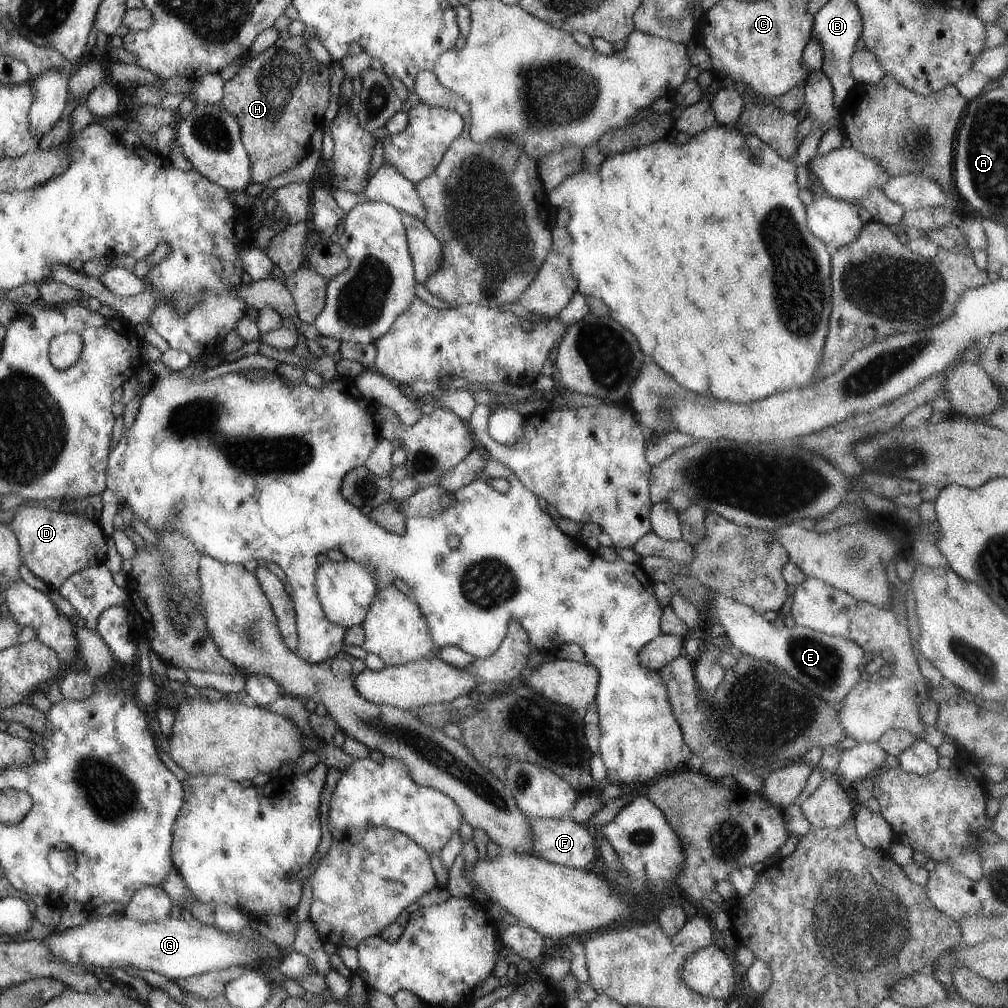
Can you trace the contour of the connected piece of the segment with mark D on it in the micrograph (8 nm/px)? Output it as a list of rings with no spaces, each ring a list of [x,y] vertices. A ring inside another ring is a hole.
[[[24,506],[15,512],[9,527],[20,545],[23,563],[34,576],[42,578],[51,590],[59,590],[73,574],[105,562],[107,535],[102,531],[99,519],[90,520],[82,514]]]

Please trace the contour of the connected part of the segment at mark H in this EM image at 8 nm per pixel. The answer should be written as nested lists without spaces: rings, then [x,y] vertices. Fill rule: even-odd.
[[[292,36],[288,40],[280,37],[276,43],[257,57],[242,64],[240,71],[231,80],[225,81],[223,97],[218,104],[238,122],[241,143],[251,162],[251,182],[266,183],[271,178],[290,170],[310,154],[310,140],[316,129],[324,128],[323,114],[330,102],[330,67],[318,61],[306,46],[309,38]]]

